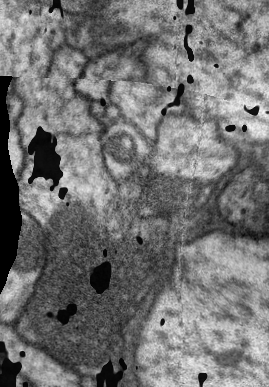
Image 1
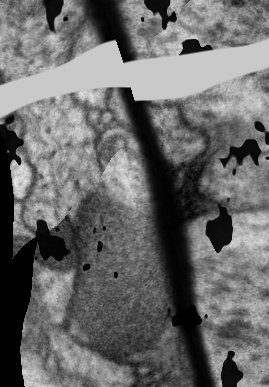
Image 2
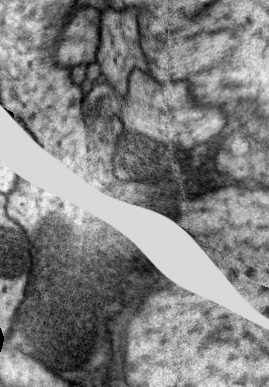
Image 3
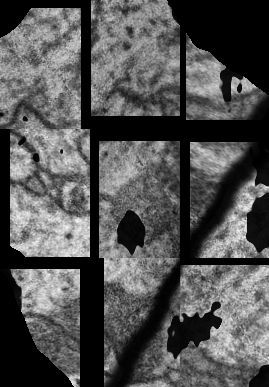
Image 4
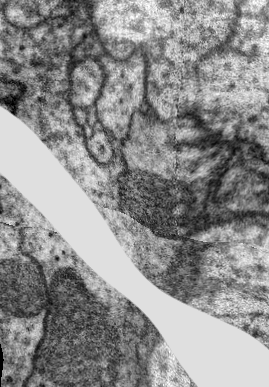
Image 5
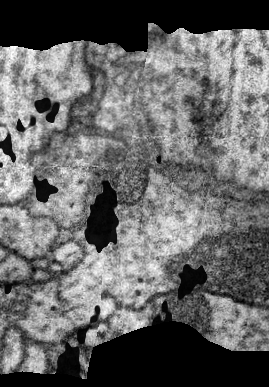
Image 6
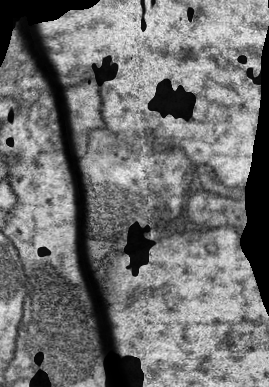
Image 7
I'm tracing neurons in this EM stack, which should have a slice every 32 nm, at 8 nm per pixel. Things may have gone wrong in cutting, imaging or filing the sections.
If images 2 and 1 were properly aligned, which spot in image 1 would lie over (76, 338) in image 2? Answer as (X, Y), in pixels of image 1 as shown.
(21, 337)

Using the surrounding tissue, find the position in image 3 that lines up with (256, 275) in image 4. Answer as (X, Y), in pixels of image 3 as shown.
(218, 349)

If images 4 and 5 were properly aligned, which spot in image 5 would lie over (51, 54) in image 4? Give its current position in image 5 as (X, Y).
(191, 23)

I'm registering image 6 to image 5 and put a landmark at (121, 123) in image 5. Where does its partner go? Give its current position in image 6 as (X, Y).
(41, 227)

